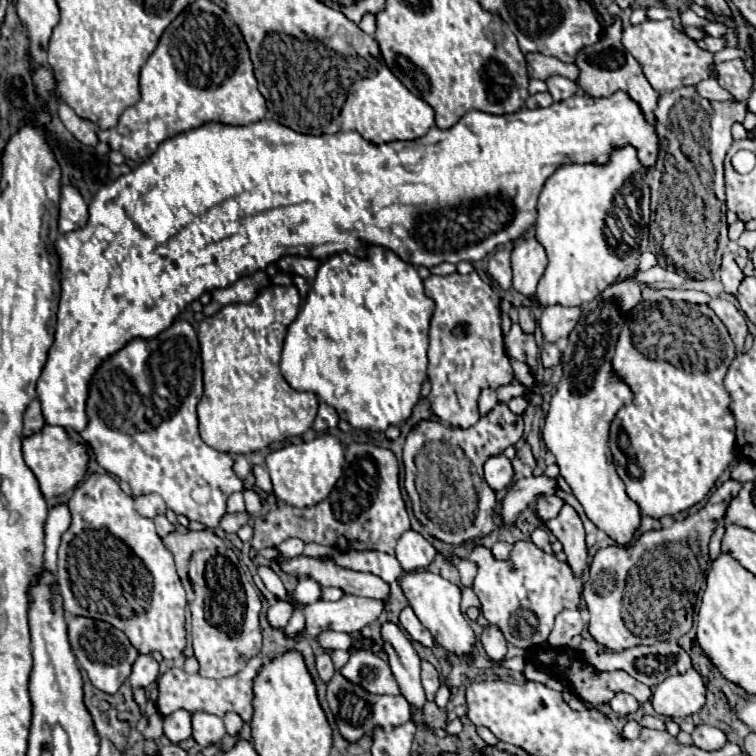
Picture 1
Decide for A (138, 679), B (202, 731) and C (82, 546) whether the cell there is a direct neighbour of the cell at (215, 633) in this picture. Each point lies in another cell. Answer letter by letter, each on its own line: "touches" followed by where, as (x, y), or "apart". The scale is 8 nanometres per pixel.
A: apart
B: apart
C: touches (187, 610)

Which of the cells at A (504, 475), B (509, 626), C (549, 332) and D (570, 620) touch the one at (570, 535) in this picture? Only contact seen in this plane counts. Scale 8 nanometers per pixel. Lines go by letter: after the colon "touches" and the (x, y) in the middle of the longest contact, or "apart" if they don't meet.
A: apart
B: touches (572, 569)
C: apart
D: apart

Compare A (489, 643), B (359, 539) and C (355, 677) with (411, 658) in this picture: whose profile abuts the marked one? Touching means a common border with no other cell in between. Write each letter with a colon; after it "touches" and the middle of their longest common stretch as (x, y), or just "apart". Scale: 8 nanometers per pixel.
A: apart
B: apart
C: touches (393, 676)

